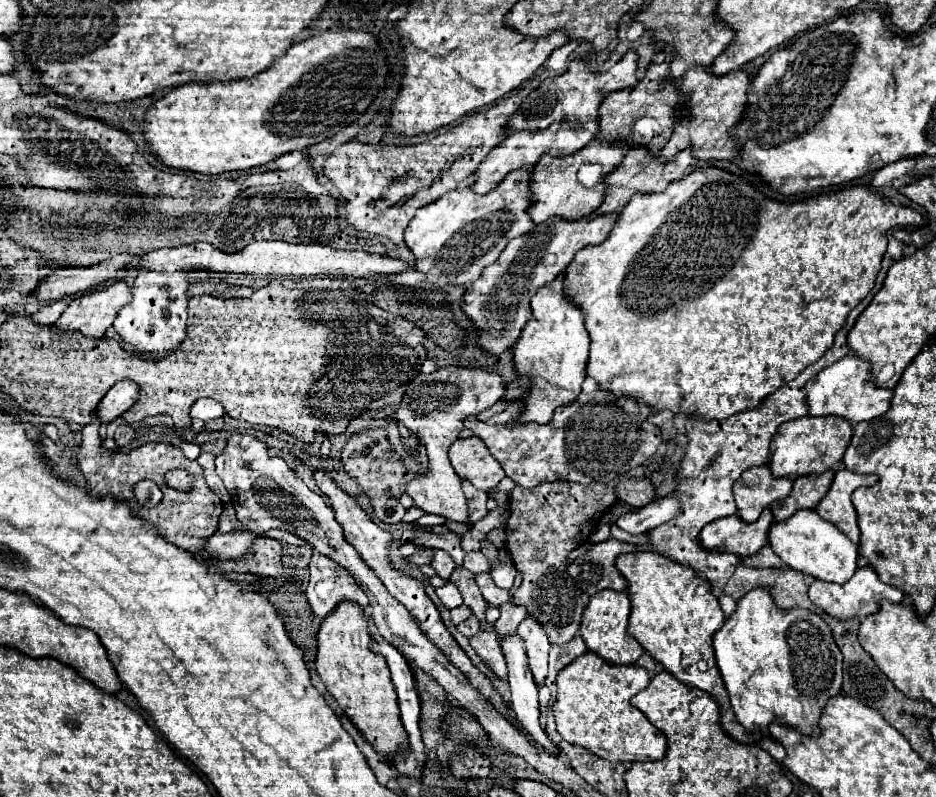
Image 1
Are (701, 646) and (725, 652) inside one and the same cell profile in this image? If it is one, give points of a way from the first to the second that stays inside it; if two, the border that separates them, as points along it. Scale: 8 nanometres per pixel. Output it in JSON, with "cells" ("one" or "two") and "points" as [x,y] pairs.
{"cells":"two","points":[[727,617],[724,625],[714,634],[713,649],[716,664],[729,694],[735,719],[738,719],[738,722],[746,729]]}

